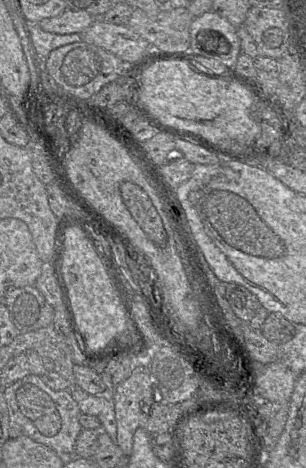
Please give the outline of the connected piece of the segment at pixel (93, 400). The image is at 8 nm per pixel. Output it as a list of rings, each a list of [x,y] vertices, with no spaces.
[[[74,386],[71,394],[77,402],[81,413],[96,416],[112,442],[117,445],[117,423],[115,419],[114,401],[112,391],[108,394],[90,395],[79,387]]]

